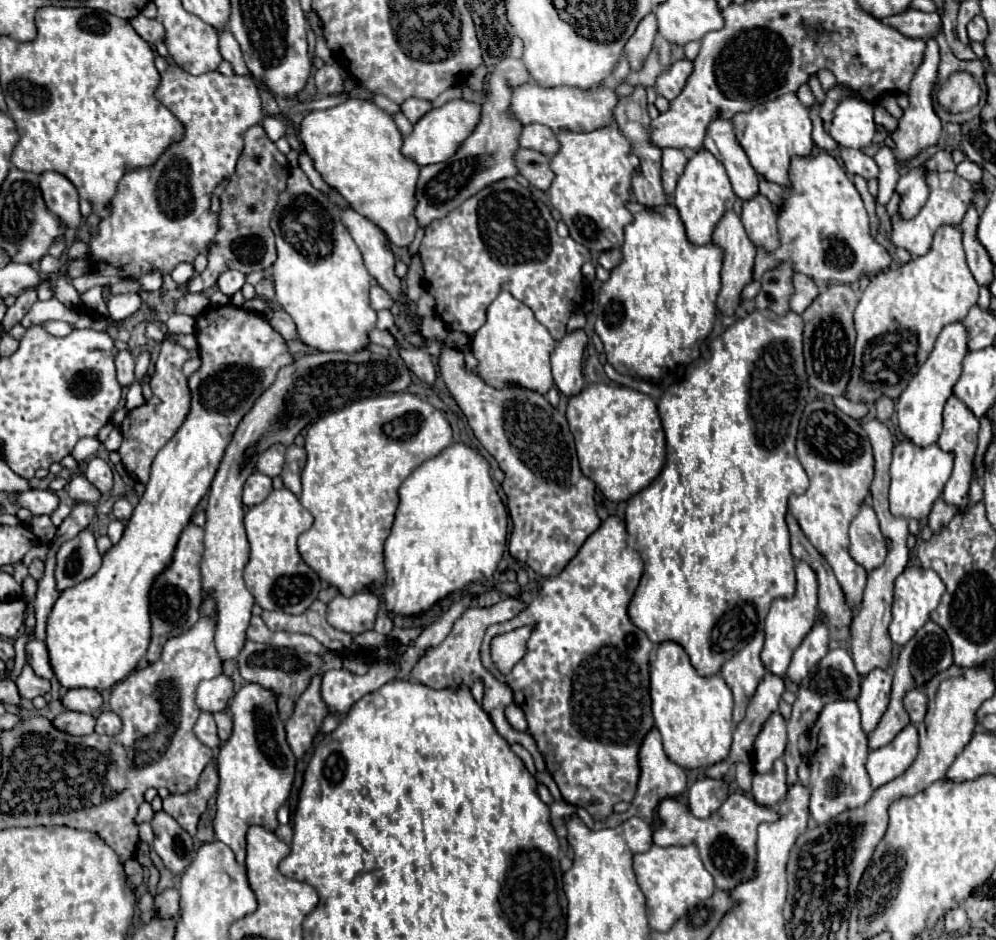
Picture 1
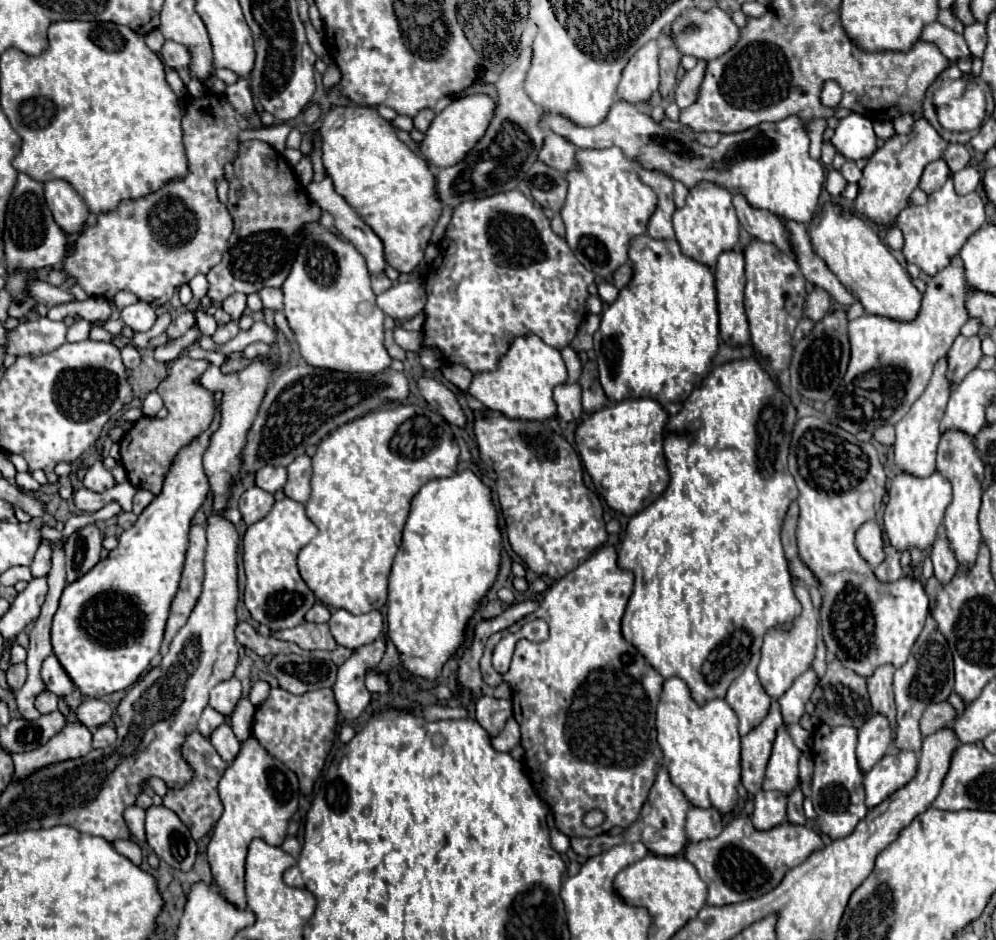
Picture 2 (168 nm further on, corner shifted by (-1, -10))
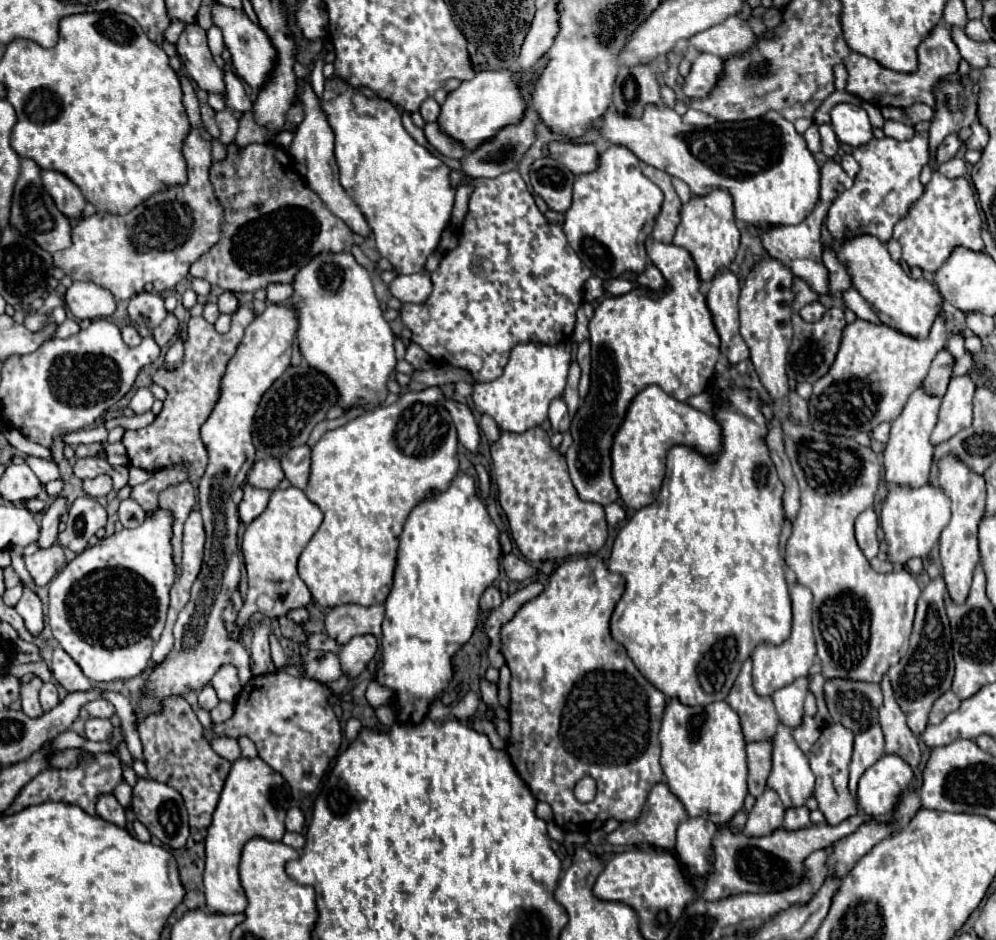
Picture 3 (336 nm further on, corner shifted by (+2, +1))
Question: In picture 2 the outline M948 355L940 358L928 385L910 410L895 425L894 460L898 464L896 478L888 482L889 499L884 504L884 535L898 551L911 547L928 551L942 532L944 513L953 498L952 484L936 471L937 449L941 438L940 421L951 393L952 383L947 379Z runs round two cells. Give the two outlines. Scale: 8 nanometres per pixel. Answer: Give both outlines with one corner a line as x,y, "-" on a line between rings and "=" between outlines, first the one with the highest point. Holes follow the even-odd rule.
948,355
940,358
928,381
928,385
918,400
912,404
910,410
895,425
894,460
898,464
897,470
908,472
911,475
925,478
936,471
937,449
941,438
940,421
944,415
951,393
952,383
947,379
=
896,471
896,478
888,482
889,499
884,504
884,535
898,551
909,551
911,547
928,551
942,532
944,513
953,498
952,484
943,474
934,471
925,478
908,472

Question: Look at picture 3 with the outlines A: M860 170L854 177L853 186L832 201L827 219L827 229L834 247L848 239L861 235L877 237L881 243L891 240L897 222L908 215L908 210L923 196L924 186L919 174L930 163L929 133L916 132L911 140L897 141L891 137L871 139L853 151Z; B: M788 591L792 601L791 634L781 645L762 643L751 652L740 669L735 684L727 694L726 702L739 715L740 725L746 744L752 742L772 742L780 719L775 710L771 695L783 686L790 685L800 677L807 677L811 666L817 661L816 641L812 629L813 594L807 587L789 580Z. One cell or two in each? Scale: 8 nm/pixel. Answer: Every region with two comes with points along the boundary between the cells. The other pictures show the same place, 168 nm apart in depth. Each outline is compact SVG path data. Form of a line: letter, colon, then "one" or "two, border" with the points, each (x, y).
A: one
B: two, border (750, 658), (751, 684), (753, 689), (761, 696), (770, 696)

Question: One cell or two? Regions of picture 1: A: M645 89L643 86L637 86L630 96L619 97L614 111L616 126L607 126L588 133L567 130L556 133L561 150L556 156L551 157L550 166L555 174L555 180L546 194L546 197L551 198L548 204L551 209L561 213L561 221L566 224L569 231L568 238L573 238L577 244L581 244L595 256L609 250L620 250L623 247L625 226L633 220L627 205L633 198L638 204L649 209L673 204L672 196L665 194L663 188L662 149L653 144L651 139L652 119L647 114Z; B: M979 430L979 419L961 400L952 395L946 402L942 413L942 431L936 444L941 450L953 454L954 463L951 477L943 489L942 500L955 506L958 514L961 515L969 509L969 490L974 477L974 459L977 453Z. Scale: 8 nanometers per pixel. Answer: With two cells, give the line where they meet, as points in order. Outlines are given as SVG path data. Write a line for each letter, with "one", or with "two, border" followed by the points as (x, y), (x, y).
A: two, border (616, 124), (639, 162), (639, 171), (631, 179), (633, 197)
B: one

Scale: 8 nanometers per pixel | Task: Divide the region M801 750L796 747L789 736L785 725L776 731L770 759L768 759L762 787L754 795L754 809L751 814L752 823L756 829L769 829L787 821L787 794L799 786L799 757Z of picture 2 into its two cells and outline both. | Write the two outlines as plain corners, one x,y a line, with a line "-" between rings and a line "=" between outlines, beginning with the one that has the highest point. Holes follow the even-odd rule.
785,725
776,731
770,759
768,759
761,790
779,790
790,794
799,786
799,757
801,750
796,747
=
758,790
754,795
754,809
751,814
756,829
769,829
787,821
787,794
779,790

